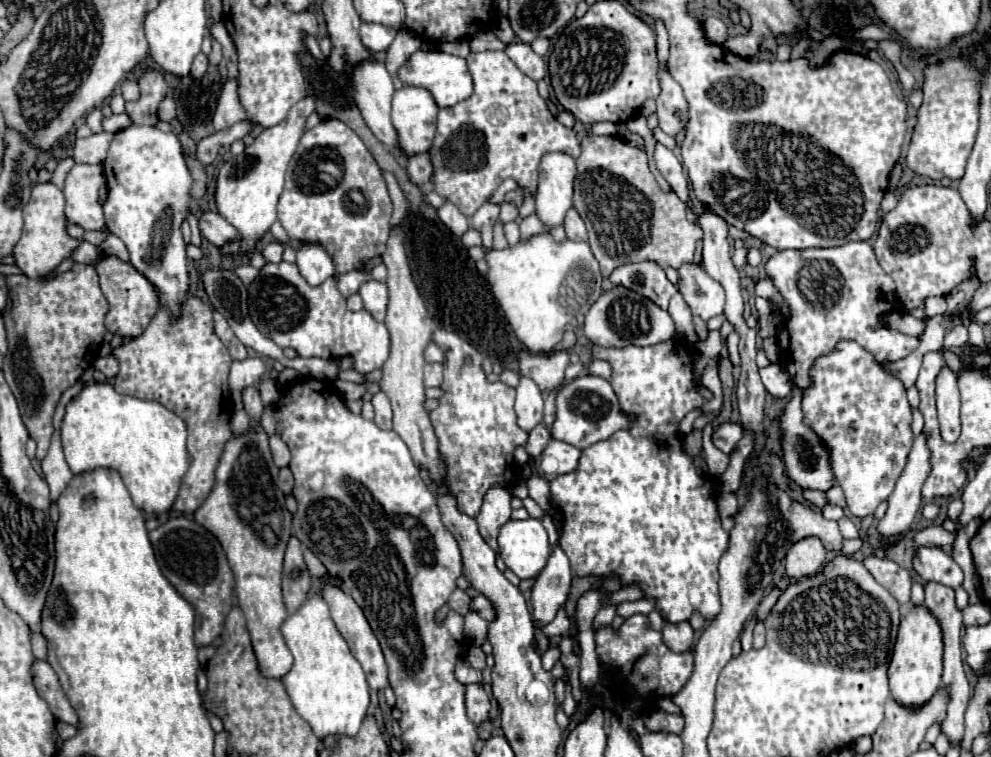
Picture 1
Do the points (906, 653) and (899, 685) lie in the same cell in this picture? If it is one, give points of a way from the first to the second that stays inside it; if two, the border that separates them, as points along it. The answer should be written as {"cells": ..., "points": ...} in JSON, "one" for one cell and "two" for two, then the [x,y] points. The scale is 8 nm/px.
{"cells":"one","points":[[904,669]]}

